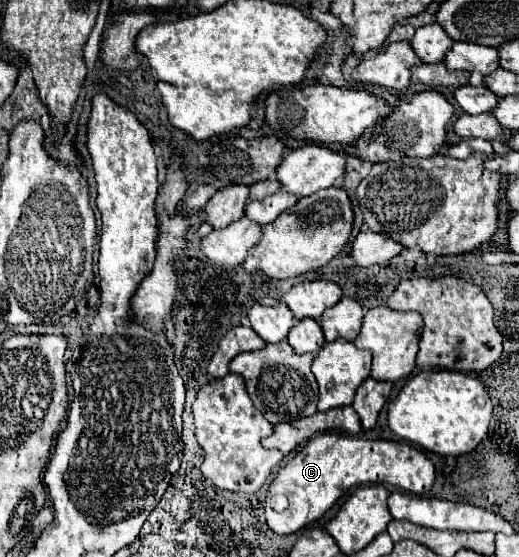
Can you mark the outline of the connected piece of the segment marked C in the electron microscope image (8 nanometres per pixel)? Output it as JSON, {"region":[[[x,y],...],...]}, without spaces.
{"region":[[[321,433],[313,437],[289,463],[285,463],[269,485],[265,499],[267,527],[277,535],[291,535],[321,519],[337,499],[351,487],[377,483],[423,495],[435,481],[433,463],[417,447],[405,441],[363,439],[341,433]]]}

